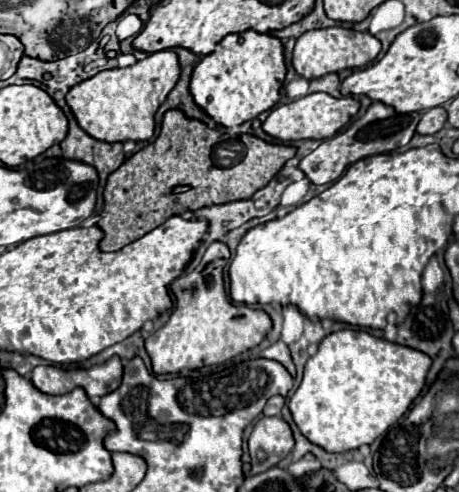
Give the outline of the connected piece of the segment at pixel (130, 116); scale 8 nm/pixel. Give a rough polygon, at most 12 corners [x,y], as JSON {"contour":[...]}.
{"contour":[[163,49],[99,71],[65,99],[107,143],[147,141],[177,79]]}

